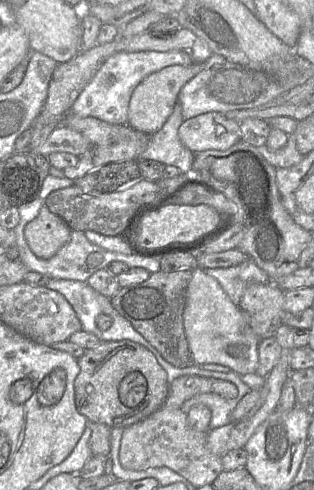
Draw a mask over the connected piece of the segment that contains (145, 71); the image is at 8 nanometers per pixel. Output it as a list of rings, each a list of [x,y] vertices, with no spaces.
[[[138,51],[119,52],[108,57],[74,101],[70,112],[80,117],[95,117],[110,124],[128,124],[128,106],[134,89],[150,74],[171,65],[190,65],[193,61],[185,52]]]

